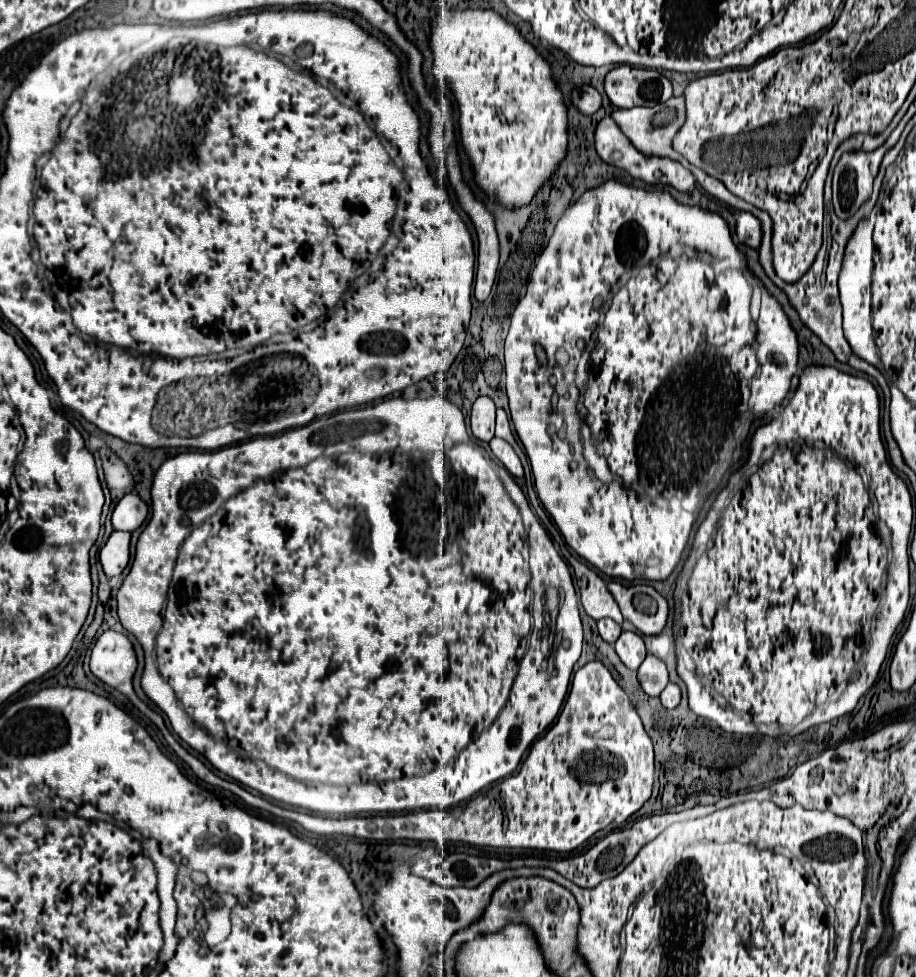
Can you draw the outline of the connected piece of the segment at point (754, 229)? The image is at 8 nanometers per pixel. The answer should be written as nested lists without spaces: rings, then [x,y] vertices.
[[[748,212],[738,214],[734,232],[736,232],[736,238],[740,244],[746,244],[750,248],[758,248],[758,244],[760,244],[760,222],[752,214],[748,214]]]

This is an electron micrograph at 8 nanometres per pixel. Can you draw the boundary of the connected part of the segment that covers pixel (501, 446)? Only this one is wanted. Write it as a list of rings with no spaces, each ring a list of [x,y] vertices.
[[[492,438],[490,440],[490,450],[494,452],[494,456],[506,466],[506,470],[514,476],[514,478],[522,478],[524,476],[524,468],[520,464],[520,458],[516,456],[514,448],[502,440],[502,438]]]

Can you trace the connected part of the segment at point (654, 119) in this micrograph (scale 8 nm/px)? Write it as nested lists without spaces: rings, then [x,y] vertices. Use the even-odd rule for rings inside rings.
[[[670,98],[666,104],[656,104],[654,108],[630,108],[630,110],[614,110],[610,114],[610,118],[618,124],[618,128],[622,130],[622,134],[634,144],[634,148],[638,148],[638,152],[642,152],[646,158],[656,156],[656,158],[670,158],[680,162],[682,156],[678,156],[678,152],[674,152],[674,148],[670,148],[670,140],[674,136],[674,132],[678,132],[678,128],[684,122],[684,98]]]

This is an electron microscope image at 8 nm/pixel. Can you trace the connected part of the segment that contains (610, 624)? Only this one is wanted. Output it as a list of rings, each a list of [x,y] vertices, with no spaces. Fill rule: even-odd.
[[[602,618],[602,620],[598,620],[598,632],[600,632],[600,636],[602,636],[606,642],[614,644],[614,642],[618,640],[622,628],[620,628],[612,618]]]

